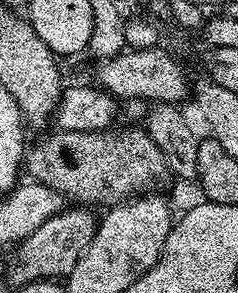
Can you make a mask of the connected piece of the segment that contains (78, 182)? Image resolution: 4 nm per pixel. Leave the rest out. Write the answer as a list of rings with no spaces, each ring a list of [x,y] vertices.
[[[109,128],[107,130],[91,130],[89,134],[86,132],[74,132],[73,130],[65,130],[63,132],[55,132],[49,138],[44,138],[41,142],[36,142],[27,147],[23,169],[26,171],[27,177],[34,182],[41,182],[46,184],[50,188],[54,188],[58,193],[64,195],[65,199],[72,200],[72,198],[77,198],[77,203],[80,204],[92,204],[88,202],[97,202],[100,208],[111,208],[125,200],[131,200],[137,196],[143,196],[149,192],[159,191],[160,185],[164,181],[170,178],[170,173],[168,171],[168,166],[166,160],[163,159],[162,152],[159,151],[158,145],[154,144],[154,140],[151,139],[147,131],[144,128],[138,128],[138,130],[120,130],[116,131],[116,128]]]

